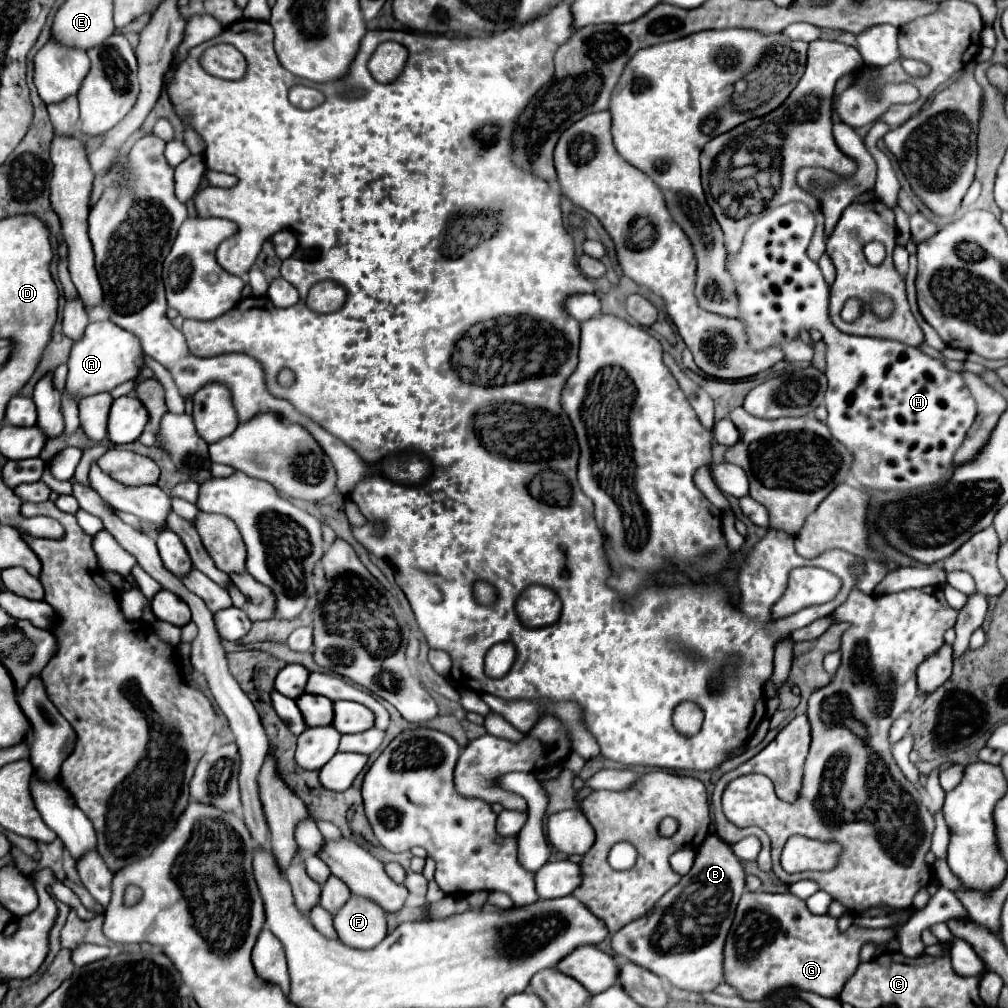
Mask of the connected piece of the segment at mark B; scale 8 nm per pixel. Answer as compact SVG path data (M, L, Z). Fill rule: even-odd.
M710 833L698 847L690 873L666 891L644 917L612 935L612 949L619 963L636 963L686 991L712 991L722 981L722 949L736 903L744 893L744 881L746 873L738 857L724 841Z

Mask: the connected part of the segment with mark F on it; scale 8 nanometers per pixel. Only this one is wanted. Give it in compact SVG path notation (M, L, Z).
M352 895L336 913L334 929L340 941L356 949L372 949L386 937L386 913L372 899Z

